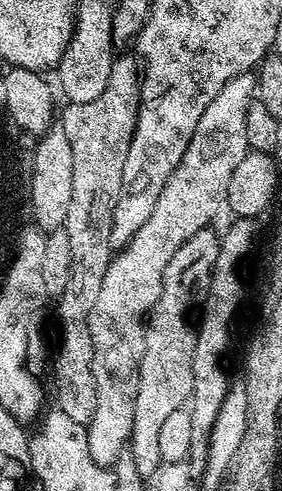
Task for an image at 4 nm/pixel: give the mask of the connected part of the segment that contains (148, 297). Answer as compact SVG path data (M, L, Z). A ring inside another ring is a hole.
M253 74L236 76L211 98L211 106L203 110L203 118L199 118L199 126L195 126L195 134L191 134L191 142L187 142L187 150L175 166L171 178L167 178L167 186L163 186L163 194L159 194L159 202L155 202L155 210L151 210L151 218L135 230L135 234L125 248L120 249L110 259L107 274L103 274L103 286L99 289L99 299L89 315L91 338L93 339L93 373L95 374L95 414L87 426L87 450L91 458L99 466L112 469L121 452L126 451L131 434L131 422L135 422L135 398L139 394L139 366L143 362L143 346L145 345L145 322L149 310L159 302L159 294L163 290L163 270L167 262L171 262L171 254L187 242L201 228L210 227L217 216L217 211L226 207L227 186L230 185L231 174L235 166L242 162L250 152L247 140L247 110L255 99L257 77Z

